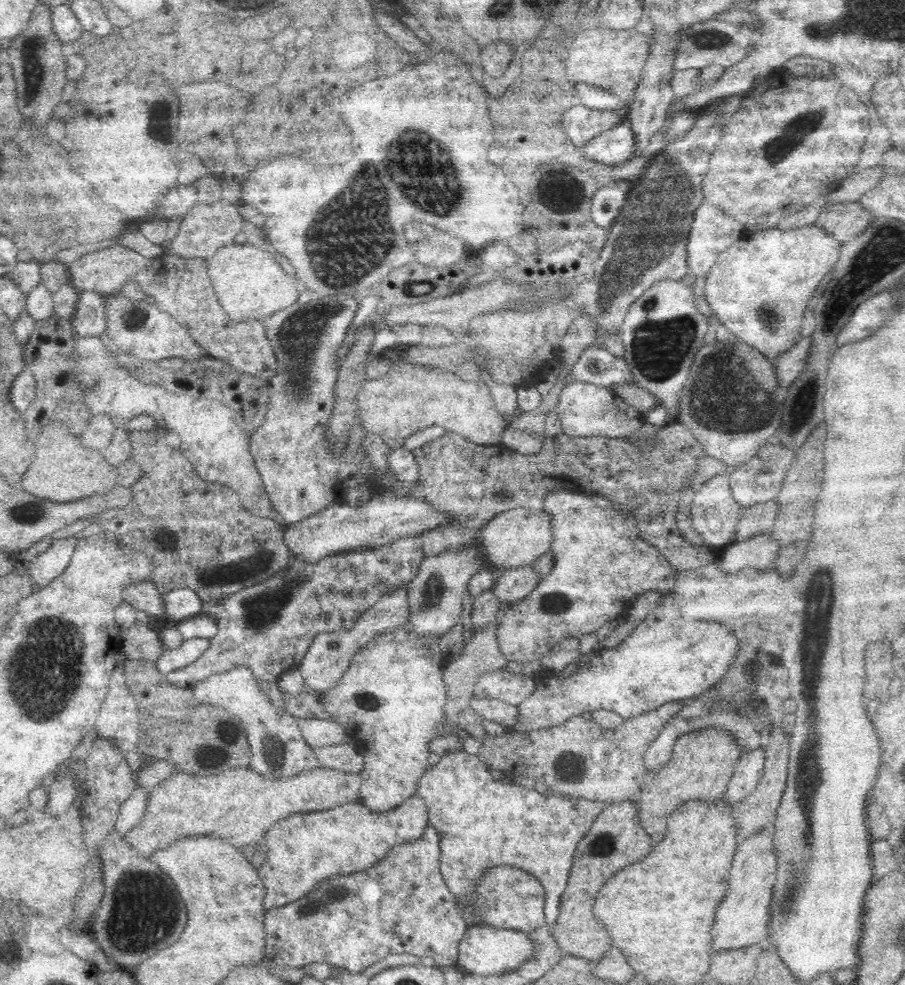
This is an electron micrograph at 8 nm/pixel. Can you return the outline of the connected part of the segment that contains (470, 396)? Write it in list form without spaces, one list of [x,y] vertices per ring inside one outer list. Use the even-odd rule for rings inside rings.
[[[410,362],[392,364],[388,373],[376,380],[366,379],[357,396],[357,414],[364,431],[374,432],[384,438],[384,442],[393,449],[402,447],[405,440],[428,426],[440,426],[446,431],[462,435],[466,440],[480,445],[499,444],[502,433],[507,429],[507,422],[501,416],[492,394],[482,380],[464,382],[456,374],[442,370],[426,370],[422,366],[412,366]]]

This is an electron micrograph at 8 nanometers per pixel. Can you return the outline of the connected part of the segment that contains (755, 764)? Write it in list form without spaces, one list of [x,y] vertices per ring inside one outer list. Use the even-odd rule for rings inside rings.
[[[764,747],[756,750],[745,751],[739,758],[738,768],[728,784],[728,790],[724,792],[724,802],[734,804],[744,800],[756,791],[756,784],[762,779],[765,766],[765,749]]]

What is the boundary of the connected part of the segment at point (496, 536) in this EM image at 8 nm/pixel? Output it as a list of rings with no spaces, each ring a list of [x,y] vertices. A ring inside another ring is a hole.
[[[517,508],[492,517],[482,533],[475,534],[483,558],[490,568],[502,570],[532,566],[539,556],[550,551],[552,523],[550,515],[543,509]]]

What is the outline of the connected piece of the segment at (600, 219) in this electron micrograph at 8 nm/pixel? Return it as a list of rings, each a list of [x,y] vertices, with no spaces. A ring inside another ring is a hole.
[[[609,183],[600,185],[594,194],[591,206],[591,217],[600,228],[607,231],[612,228],[614,220],[627,201],[627,193],[624,189]]]

